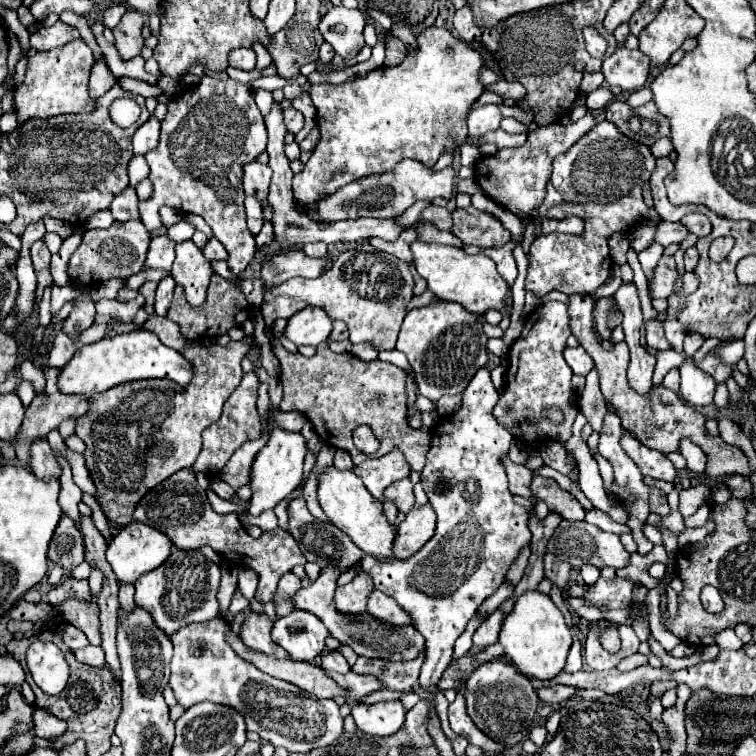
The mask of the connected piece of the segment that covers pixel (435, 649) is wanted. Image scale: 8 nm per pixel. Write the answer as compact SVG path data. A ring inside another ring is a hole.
M480 368L468 384L468 390L464 390L460 410L454 412L450 418L438 420L432 426L432 442L420 482L438 516L436 534L408 560L376 558L372 554L364 554L362 558L362 570L372 576L374 586L386 596L394 598L398 606L410 614L412 626L426 638L426 660L422 664L418 682L420 688L428 694L440 692L438 682L452 660L456 638L464 632L476 608L504 582L508 568L518 558L520 550L530 544L532 538L532 532L528 530L528 512L512 500L506 472L500 464L500 456L508 452L512 434L494 418L492 410L496 402L498 392L492 384L490 370Z

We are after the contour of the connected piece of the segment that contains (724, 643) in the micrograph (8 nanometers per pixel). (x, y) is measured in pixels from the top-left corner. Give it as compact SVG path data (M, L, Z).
M724 630L716 634L716 644L718 648L726 648L726 650L740 650L742 648L742 640L736 636L734 630Z

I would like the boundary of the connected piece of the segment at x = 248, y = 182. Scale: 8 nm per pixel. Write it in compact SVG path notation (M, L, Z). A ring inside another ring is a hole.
M260 162L246 164L244 166L244 176L242 176L246 196L254 196L256 200L266 202L268 188L270 188L270 178L272 178L270 166L260 164Z

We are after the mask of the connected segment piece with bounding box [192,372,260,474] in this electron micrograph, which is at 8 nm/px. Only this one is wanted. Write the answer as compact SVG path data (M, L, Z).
M248 372L244 374L240 386L230 394L230 400L224 404L224 412L220 416L220 420L216 420L214 424L210 424L204 432L202 432L202 452L194 462L194 470L196 472L222 472L222 468L226 466L226 462L230 460L230 456L246 442L246 440L254 440L260 436L260 418L256 412L256 400L258 400L258 386L260 386L260 378L256 372Z

